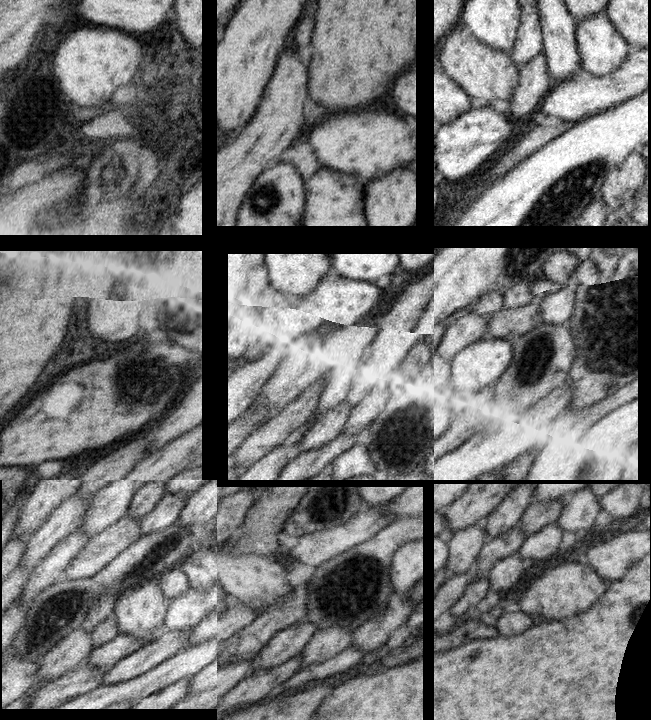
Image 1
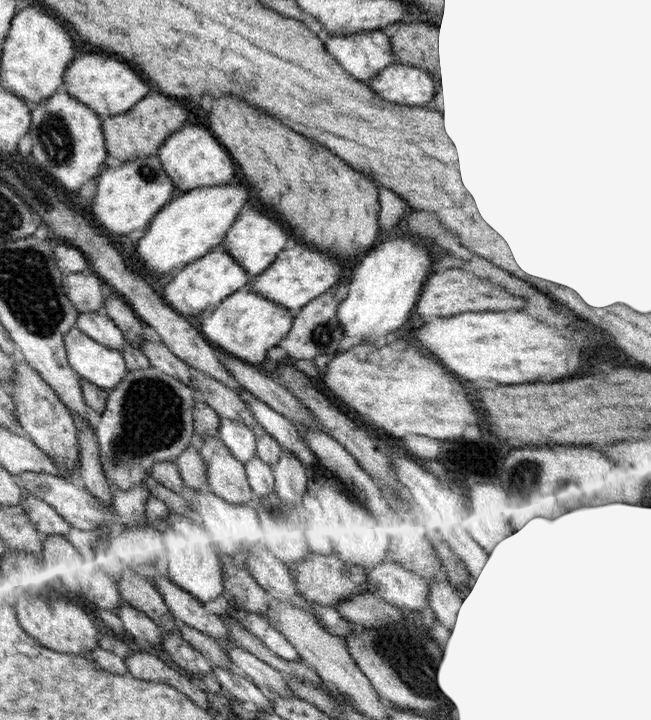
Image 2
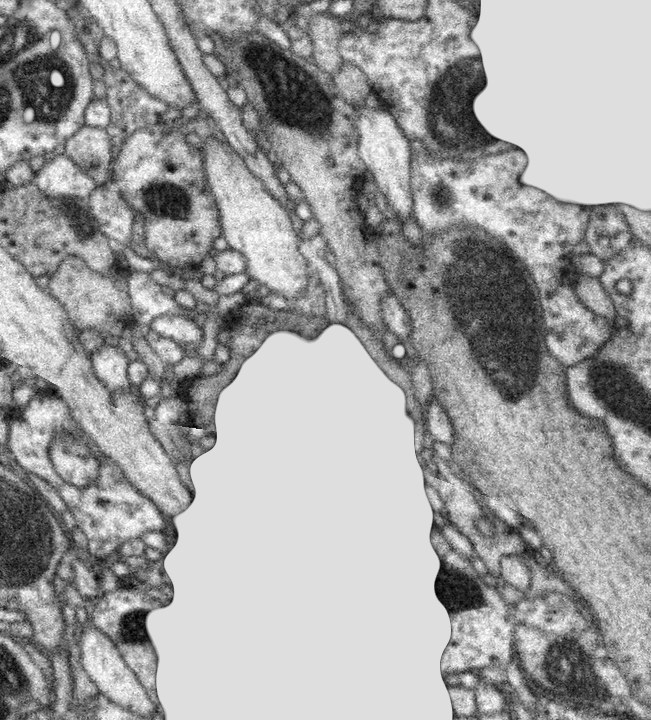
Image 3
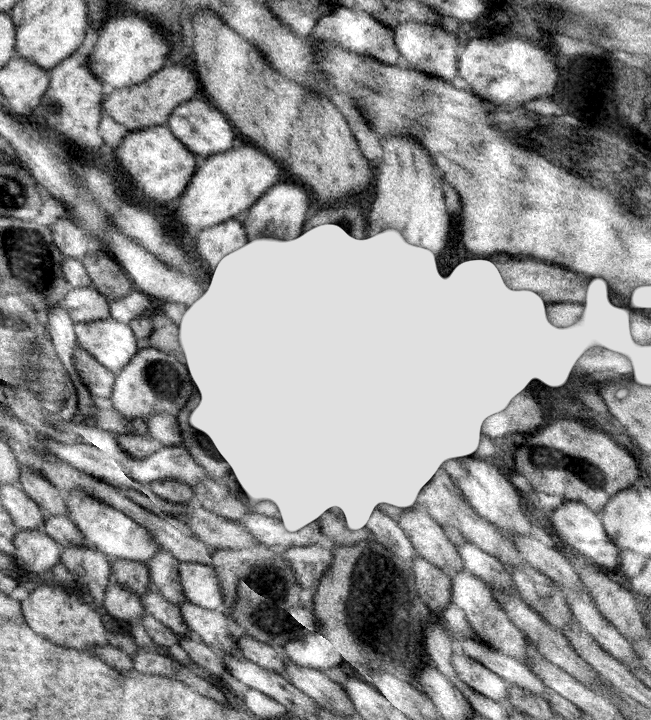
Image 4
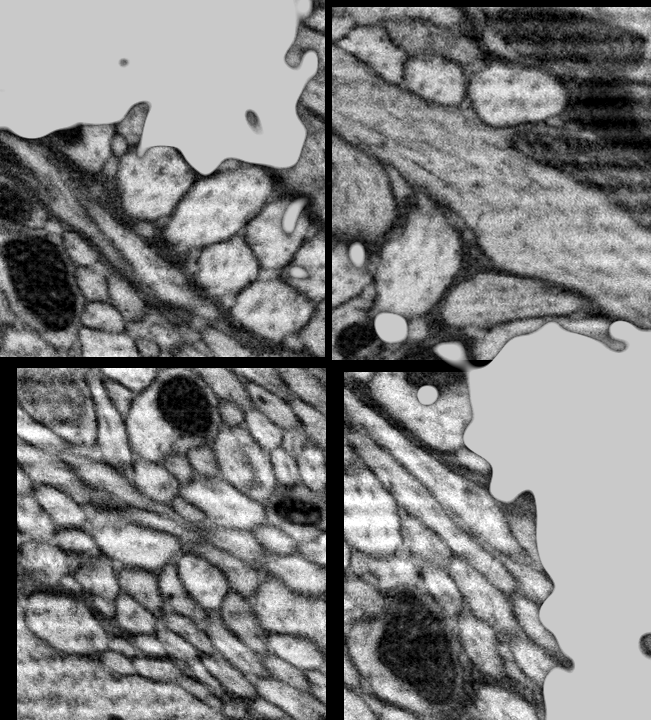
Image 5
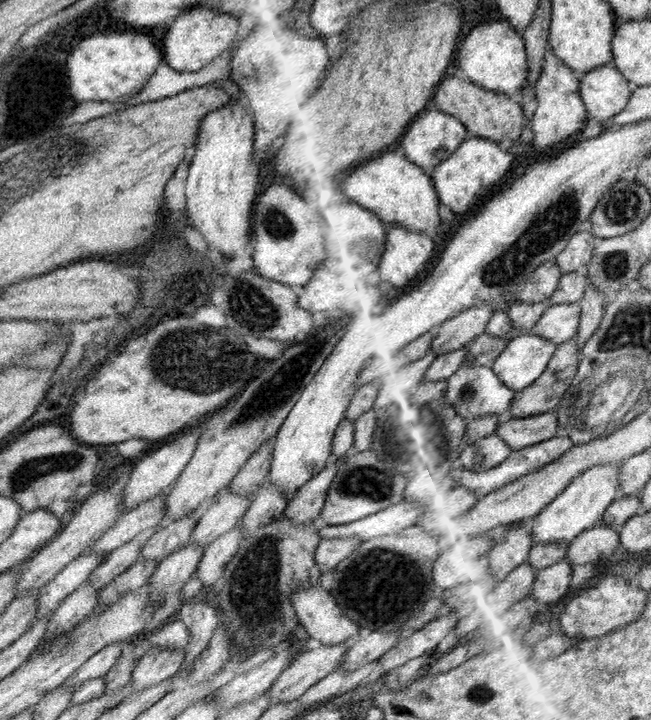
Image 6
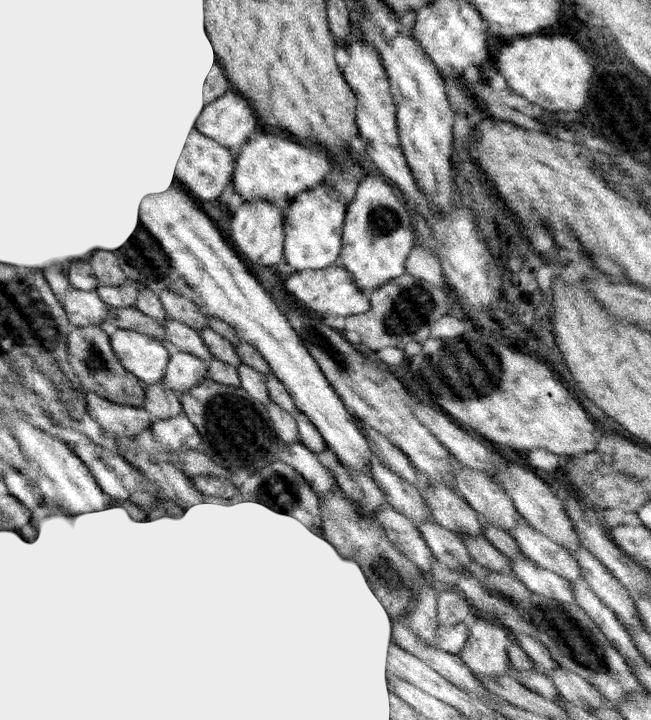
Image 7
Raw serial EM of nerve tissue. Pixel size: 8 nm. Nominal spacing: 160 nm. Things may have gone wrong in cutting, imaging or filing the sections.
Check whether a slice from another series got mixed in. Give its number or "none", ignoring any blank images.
3

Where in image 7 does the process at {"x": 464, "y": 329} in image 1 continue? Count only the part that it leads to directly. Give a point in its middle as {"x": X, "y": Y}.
{"x": 179, "y": 336}

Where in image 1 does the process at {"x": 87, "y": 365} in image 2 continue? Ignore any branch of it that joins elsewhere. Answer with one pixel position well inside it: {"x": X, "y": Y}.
{"x": 479, "y": 365}

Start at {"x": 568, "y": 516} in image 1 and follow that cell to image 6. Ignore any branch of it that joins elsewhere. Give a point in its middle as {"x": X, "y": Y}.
{"x": 603, "y": 542}

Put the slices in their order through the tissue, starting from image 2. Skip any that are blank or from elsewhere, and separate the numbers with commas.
2, 5, 4, 6, 7, 1

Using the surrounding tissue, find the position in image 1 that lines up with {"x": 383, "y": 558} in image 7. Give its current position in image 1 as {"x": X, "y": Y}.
{"x": 230, "y": 563}

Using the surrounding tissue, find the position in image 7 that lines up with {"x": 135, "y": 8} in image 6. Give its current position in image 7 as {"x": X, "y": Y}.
{"x": 511, "y": 16}

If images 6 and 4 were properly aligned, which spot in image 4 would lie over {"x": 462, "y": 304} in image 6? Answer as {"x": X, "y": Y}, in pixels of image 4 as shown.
{"x": 178, "y": 285}

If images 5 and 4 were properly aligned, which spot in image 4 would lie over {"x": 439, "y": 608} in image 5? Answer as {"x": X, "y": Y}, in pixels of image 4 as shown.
{"x": 407, "y": 586}

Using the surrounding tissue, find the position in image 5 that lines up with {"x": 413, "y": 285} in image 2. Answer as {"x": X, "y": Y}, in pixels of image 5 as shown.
{"x": 426, "y": 291}

